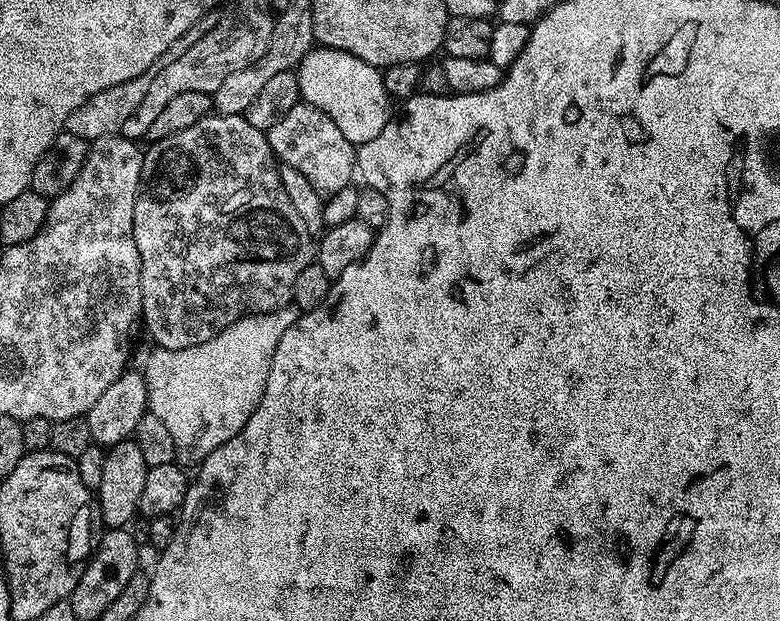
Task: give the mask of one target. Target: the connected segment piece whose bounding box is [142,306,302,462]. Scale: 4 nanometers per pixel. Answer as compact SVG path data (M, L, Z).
M289 306L266 314L244 316L226 326L222 334L214 334L210 342L182 350L151 349L142 367L148 387L148 411L160 419L170 438L174 438L181 461L203 462L222 442L230 442L230 438L242 430L266 390L270 362L282 334L294 326L301 314L301 309Z

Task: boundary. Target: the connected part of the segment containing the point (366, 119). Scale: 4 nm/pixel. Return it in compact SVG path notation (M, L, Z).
M313 47L300 60L296 73L301 99L328 115L352 144L372 141L391 120L394 104L385 88L383 73L349 52Z

